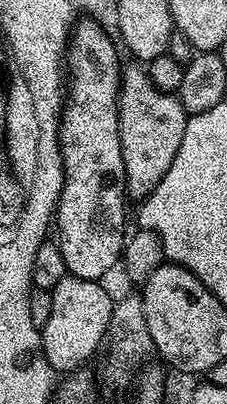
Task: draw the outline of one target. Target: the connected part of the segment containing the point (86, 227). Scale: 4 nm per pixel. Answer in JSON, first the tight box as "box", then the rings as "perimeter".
{"box":[54,19,126,281],"perimeter":[[[93,19],[84,20],[75,22],[66,46],[66,61],[72,64],[72,94],[67,94],[59,128],[64,185],[56,204],[54,229],[60,232],[58,244],[69,274],[100,281],[121,264],[126,240],[126,186],[118,127],[122,60],[116,54],[117,42],[108,38],[109,30]]]}

